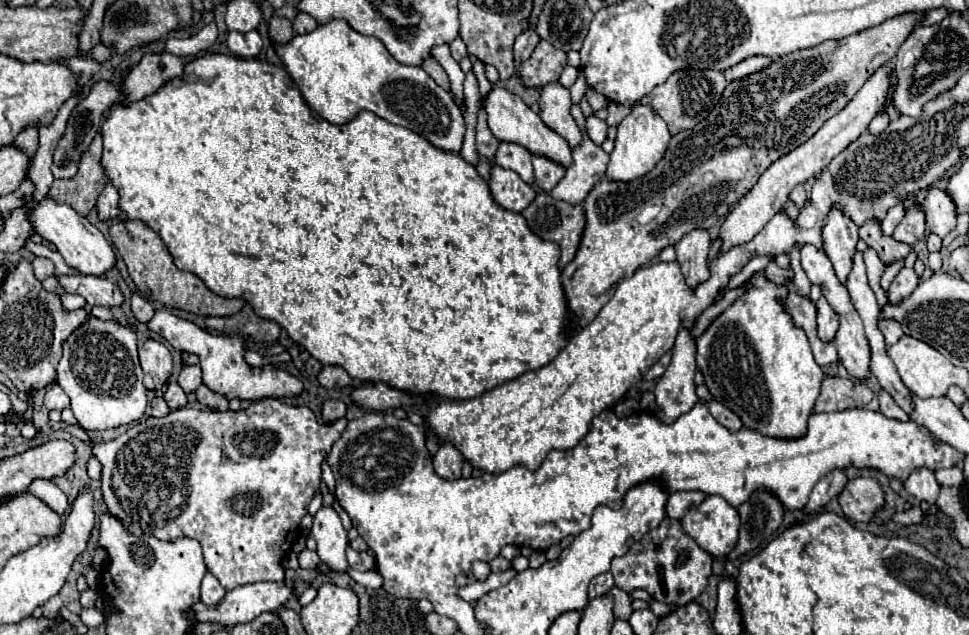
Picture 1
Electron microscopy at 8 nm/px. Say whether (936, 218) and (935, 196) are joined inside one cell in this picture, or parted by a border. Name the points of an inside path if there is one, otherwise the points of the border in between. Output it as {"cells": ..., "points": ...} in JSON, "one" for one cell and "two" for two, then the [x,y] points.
{"cells":"one","points":[[934,207]]}

